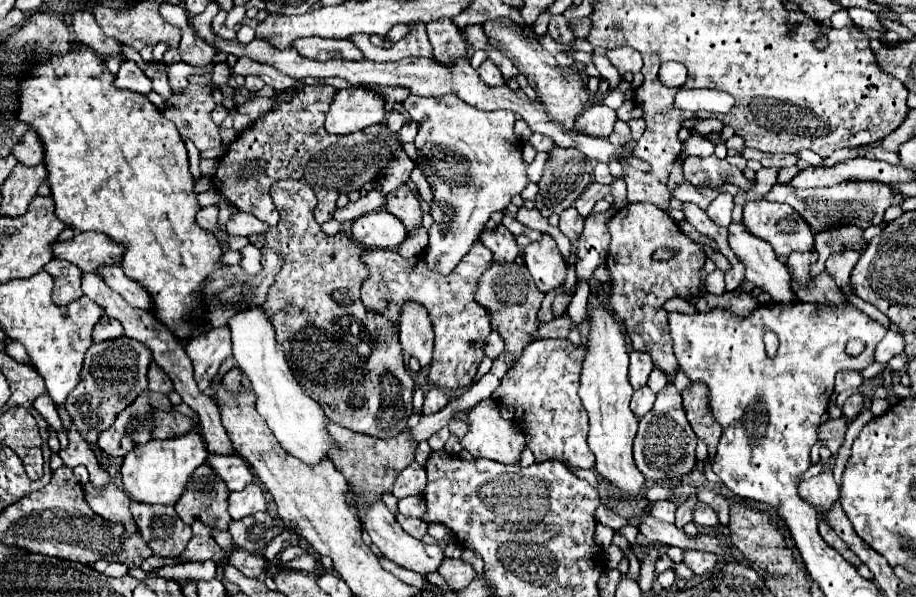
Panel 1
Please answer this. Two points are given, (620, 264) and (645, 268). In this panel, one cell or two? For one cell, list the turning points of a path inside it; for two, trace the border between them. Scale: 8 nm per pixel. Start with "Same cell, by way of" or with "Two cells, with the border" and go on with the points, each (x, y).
Same cell, by way of (632, 274)

